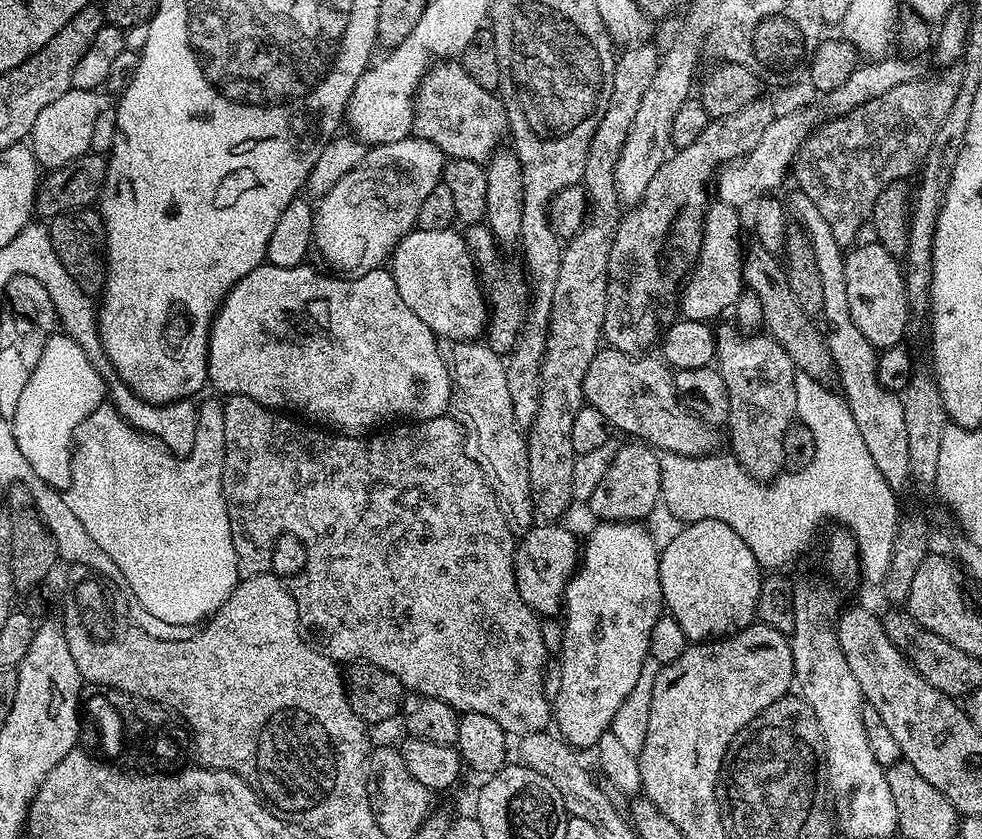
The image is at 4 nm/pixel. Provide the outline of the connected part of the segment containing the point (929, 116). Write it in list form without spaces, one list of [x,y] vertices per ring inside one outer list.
[[[948,66],[941,72],[944,72],[941,76],[929,75],[922,80],[906,82],[906,86],[894,86],[894,90],[878,94],[878,98],[870,98],[842,116],[825,119],[813,128],[808,141],[800,148],[794,165],[794,180],[796,176],[800,183],[797,184],[799,191],[804,192],[806,198],[814,202],[814,206],[818,206],[822,218],[826,218],[840,245],[851,245],[859,227],[871,221],[874,202],[878,202],[878,194],[882,194],[886,186],[899,180],[907,181],[908,176],[915,177],[919,173],[926,158],[926,150],[930,150],[934,130],[942,126],[942,118],[946,118],[950,106],[954,106],[954,98],[958,98],[961,69]]]

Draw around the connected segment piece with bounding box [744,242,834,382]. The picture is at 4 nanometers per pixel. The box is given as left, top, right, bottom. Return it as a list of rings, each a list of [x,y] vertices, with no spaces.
[[[749,243],[744,253],[744,283],[747,289],[758,294],[758,299],[762,302],[763,327],[767,335],[777,340],[786,350],[786,354],[790,354],[792,363],[797,369],[815,380],[831,381],[834,367],[825,333],[823,331],[820,333],[816,329],[816,320],[798,304],[798,299],[794,298],[781,257],[766,250],[760,243]]]

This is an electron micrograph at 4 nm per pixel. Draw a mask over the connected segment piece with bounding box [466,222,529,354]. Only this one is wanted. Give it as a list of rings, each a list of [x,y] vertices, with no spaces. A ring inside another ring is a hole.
[[[487,223],[467,225],[466,239],[472,259],[478,265],[478,276],[482,281],[487,303],[490,305],[486,342],[495,352],[507,354],[514,346],[516,335],[519,334],[520,327],[524,324],[524,313],[528,311],[529,290],[525,273],[517,265],[516,269],[512,264],[499,264],[500,260],[496,257],[498,245]]]

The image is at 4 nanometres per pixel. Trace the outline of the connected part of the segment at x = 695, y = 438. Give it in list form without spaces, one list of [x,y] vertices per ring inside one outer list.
[[[611,346],[601,347],[594,362],[590,362],[590,370],[586,370],[584,379],[584,399],[587,407],[606,414],[609,425],[620,432],[629,432],[629,437],[643,442],[661,453],[673,452],[683,456],[710,456],[725,447],[726,440],[719,427],[702,422],[689,408],[684,407],[684,401],[676,392],[674,372],[663,359],[651,360],[651,355],[620,352]]]

